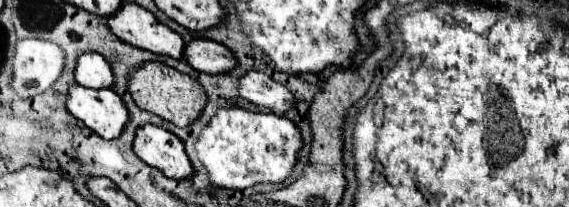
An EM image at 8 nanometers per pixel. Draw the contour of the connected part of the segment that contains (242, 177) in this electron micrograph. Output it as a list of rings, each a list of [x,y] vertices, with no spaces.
[[[219,108],[215,112],[215,116],[211,118],[211,122],[201,130],[201,134],[195,142],[197,158],[205,166],[213,186],[235,188],[235,190],[245,190],[245,188],[261,184],[261,182],[273,182],[273,184],[283,182],[291,174],[299,148],[301,148],[301,132],[289,118],[277,116],[271,112],[267,112],[267,114],[249,112],[245,108]]]

